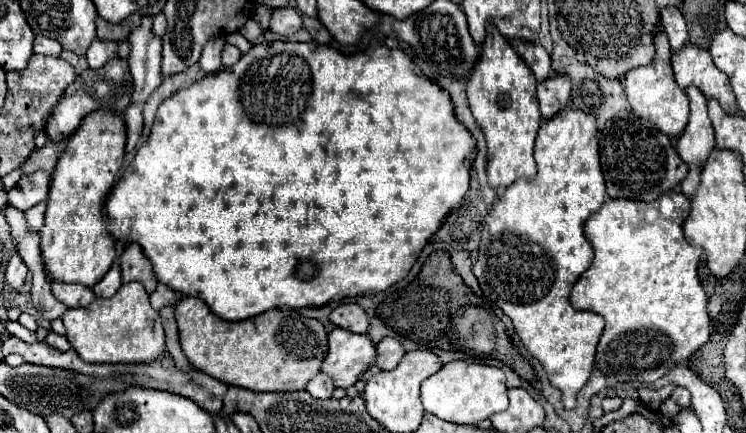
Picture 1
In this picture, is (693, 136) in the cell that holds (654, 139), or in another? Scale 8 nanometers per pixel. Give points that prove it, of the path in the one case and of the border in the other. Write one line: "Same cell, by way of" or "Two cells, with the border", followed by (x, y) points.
Two cells, with the border (675, 141), (675, 149), (678, 151), (679, 157), (689, 166), (688, 175), (684, 178), (679, 188)

